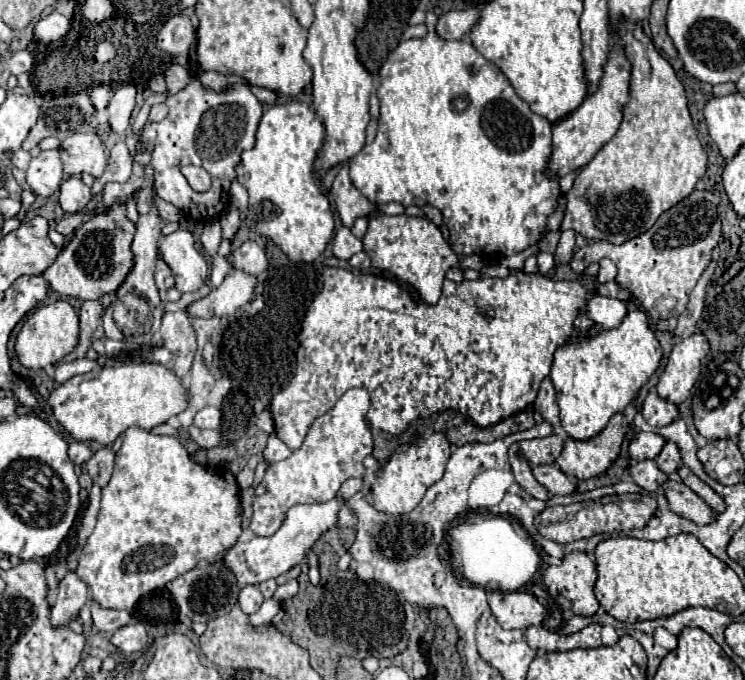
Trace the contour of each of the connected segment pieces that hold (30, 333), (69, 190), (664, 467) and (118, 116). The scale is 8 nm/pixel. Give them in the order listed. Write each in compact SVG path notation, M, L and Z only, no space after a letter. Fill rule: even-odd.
M64 300L52 302L48 306L36 308L26 322L22 324L18 338L16 338L16 358L24 368L42 370L48 364L60 362L66 354L74 350L78 344L78 312Z
M70 176L60 186L58 204L66 214L76 214L88 206L90 198L92 198L90 188L78 176Z
M666 442L666 446L662 448L662 452L660 452L658 458L656 458L656 464L658 464L658 468L660 468L662 472L666 472L668 476L676 474L676 470L682 466L678 446L676 446L674 442Z
M124 84L114 92L114 96L108 104L110 128L118 134L126 132L126 128L128 128L128 120L134 110L134 96L136 96L136 88L132 84Z

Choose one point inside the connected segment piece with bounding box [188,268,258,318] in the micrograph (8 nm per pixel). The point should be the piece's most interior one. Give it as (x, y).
(238, 288)

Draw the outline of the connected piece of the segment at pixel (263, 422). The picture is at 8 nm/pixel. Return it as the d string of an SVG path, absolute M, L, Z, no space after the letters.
M262 410L260 414L258 414L258 428L260 430L264 430L266 434L272 434L274 432L274 422L272 422L272 416L270 416L270 412L268 410Z

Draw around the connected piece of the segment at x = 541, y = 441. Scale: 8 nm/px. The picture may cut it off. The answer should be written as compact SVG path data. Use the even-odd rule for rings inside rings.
M556 434L520 442L520 450L522 450L524 458L530 462L530 466L554 464L556 458L562 454L562 448L564 448L564 440Z

